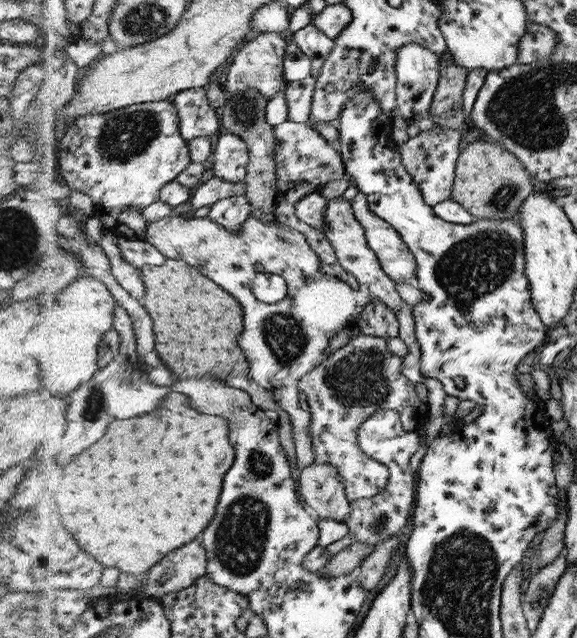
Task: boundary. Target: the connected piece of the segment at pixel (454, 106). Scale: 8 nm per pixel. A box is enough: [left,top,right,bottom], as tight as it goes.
[431,51,468,129]

